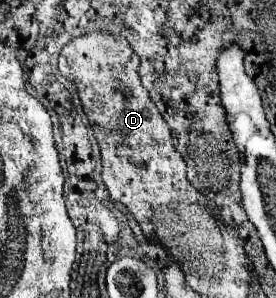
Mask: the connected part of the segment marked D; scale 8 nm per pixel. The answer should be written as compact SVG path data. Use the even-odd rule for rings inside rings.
M96 31L76 37L68 45L64 45L58 59L58 69L76 85L82 109L96 133L102 153L102 179L108 187L110 197L124 203L128 211L138 219L144 235L148 237L148 229L152 229L152 239L158 239L158 243L166 249L168 243L178 237L178 231L182 231L182 227L194 225L194 221L218 221L218 211L216 205L186 179L186 163L174 149L170 127L162 119L160 111L152 107L150 97L140 83L138 63L138 55L132 51L124 37L112 35L108 31Z

